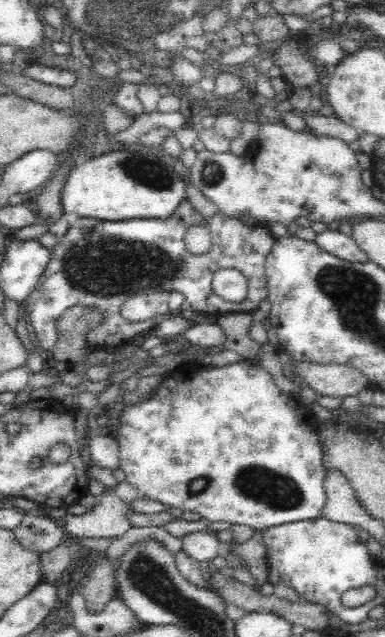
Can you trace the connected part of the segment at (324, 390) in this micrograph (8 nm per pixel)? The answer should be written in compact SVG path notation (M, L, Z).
M298 362L292 374L295 372L306 378L307 386L313 388L319 397L357 396L369 386L369 379L363 372L349 364Z

